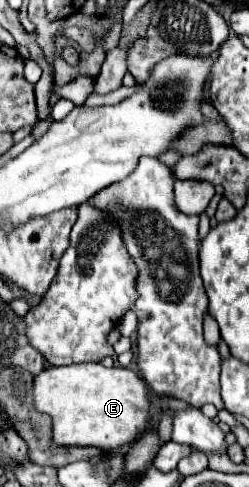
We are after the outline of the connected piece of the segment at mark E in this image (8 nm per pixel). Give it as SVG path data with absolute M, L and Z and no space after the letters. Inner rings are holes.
M80 363L68 367L48 367L34 377L34 407L52 417L52 445L120 449L136 441L148 421L148 387L126 367L104 367L100 363Z

